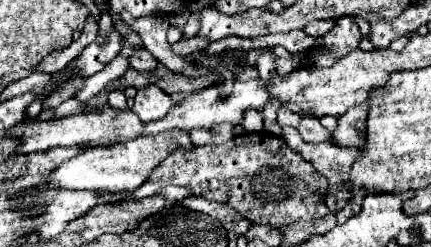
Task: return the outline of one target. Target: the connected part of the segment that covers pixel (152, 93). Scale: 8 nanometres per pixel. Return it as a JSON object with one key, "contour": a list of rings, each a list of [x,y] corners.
{"contour":[[[147,85],[137,91],[131,111],[141,119],[143,125],[147,125],[151,121],[163,119],[171,107],[173,99],[165,91],[161,91],[157,85]]]}

